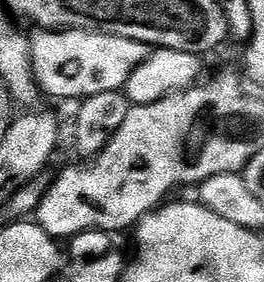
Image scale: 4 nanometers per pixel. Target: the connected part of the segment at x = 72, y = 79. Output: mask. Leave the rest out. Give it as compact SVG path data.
M37 30L29 45L33 76L46 97L80 101L86 96L120 92L127 78L150 54L147 44L136 44L122 36L107 36L100 30Z

